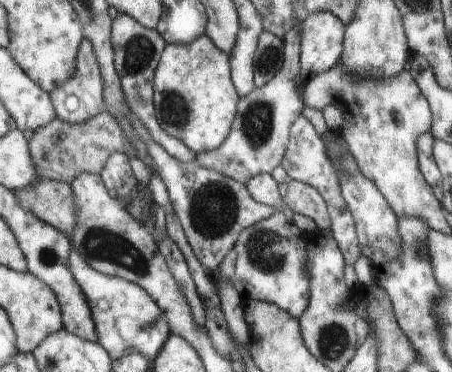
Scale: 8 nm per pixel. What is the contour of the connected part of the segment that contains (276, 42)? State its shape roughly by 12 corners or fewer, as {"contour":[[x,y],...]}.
{"contour":[[260,33],[254,85],[264,87],[284,65],[284,41]]}

